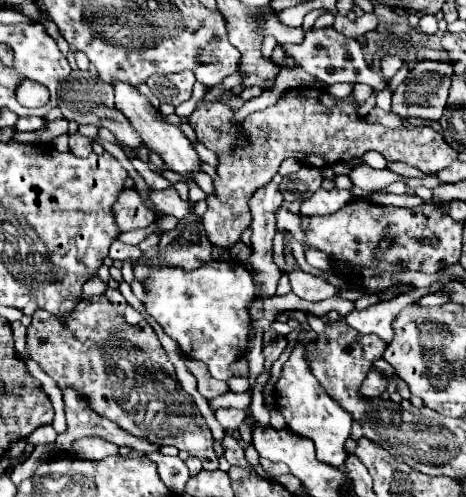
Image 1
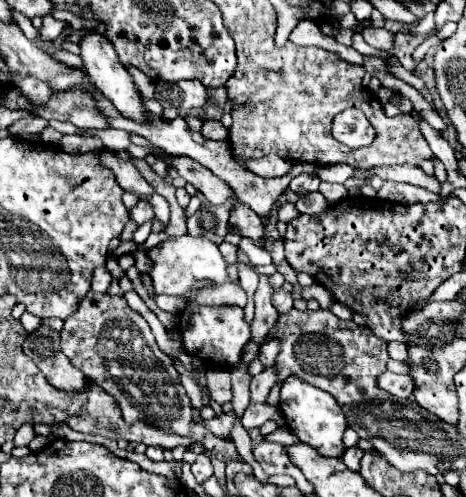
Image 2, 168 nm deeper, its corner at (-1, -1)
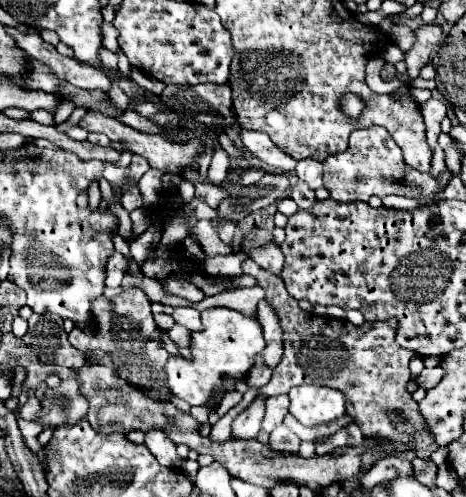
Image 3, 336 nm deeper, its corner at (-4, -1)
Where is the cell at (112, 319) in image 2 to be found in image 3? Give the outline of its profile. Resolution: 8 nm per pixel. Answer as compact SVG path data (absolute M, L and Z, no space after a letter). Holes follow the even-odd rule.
M134 288L122 292L116 298L100 296L92 302L92 312L96 314L96 332L80 332L80 328L74 328L68 336L72 346L82 350L88 358L96 358L96 360L100 358L102 364L112 364L118 376L122 380L128 380L128 384L134 384L136 388L144 384L146 388L160 392L160 400L166 402L170 398L170 392L166 386L164 364L168 362L170 356L162 346L160 328L152 318L150 300L146 298L146 294L140 288ZM118 320L126 320L126 322L118 322Z

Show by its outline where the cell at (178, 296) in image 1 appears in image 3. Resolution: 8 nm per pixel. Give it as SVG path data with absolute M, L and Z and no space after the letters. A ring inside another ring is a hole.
M230 308L204 310L202 324L204 328L200 332L192 332L192 358L186 360L182 356L171 356L164 371L168 388L176 398L186 400L190 406L210 406L210 412L214 412L220 404L220 400L216 398L234 390L236 382L242 380L246 372L250 372L256 354L264 348L264 338L260 322L256 318L248 318Z

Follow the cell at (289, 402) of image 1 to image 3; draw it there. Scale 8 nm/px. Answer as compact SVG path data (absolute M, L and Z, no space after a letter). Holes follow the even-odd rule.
M296 386L290 392L290 414L304 426L332 422L346 412L344 394L324 386Z

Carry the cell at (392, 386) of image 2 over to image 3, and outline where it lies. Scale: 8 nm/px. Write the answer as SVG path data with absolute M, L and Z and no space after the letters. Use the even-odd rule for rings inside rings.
M436 366L436 368L424 368L422 374L420 374L420 378L418 378L418 384L424 390L430 390L430 388L434 388L442 380L444 374L446 374L446 370L440 368L440 366Z

